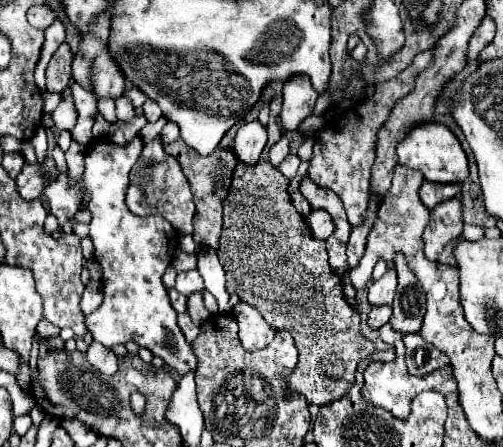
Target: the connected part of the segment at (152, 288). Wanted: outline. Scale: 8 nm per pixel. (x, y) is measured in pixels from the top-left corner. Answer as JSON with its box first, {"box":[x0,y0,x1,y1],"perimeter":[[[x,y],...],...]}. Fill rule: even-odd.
{"box":[40,137,198,375],"perimeter":[[[136,137],[126,147],[116,147],[108,139],[96,141],[92,149],[86,153],[86,171],[84,179],[68,187],[68,175],[58,175],[52,179],[48,173],[48,161],[44,161],[40,173],[48,179],[44,187],[44,197],[50,203],[50,213],[58,219],[58,227],[62,229],[66,219],[70,219],[82,201],[82,193],[90,193],[88,211],[92,215],[90,221],[90,237],[94,243],[94,259],[102,265],[102,305],[86,317],[86,327],[92,337],[106,345],[124,345],[128,341],[138,343],[140,347],[150,349],[154,355],[164,359],[164,365],[176,375],[184,375],[196,371],[198,359],[184,339],[180,327],[176,325],[176,311],[170,305],[168,291],[162,285],[162,275],[166,267],[172,263],[172,257],[178,247],[176,229],[160,215],[138,217],[128,211],[124,199],[128,189],[128,173],[138,161],[144,143]]]}

